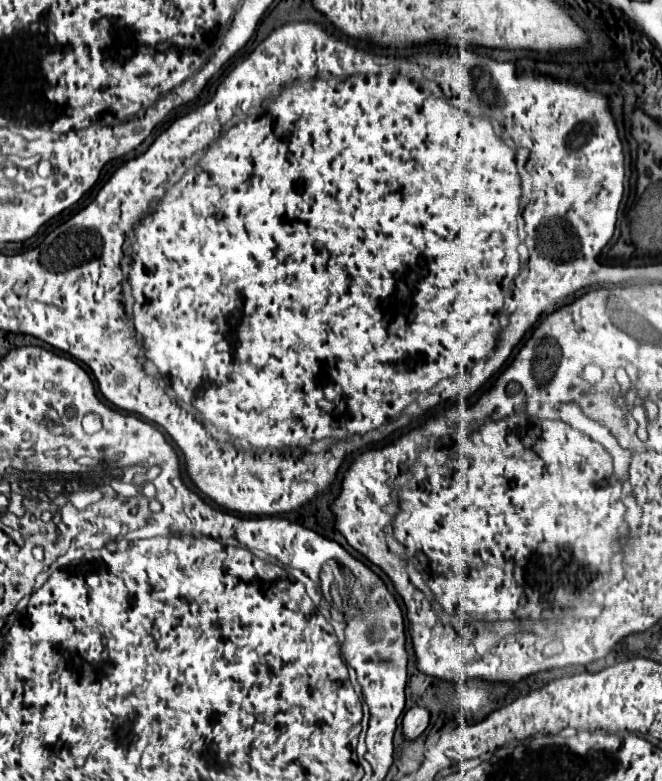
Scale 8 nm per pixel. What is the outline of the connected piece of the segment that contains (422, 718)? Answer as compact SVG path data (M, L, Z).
M418 706L410 708L410 710L404 714L404 718L402 718L402 736L404 736L406 740L418 738L418 736L426 730L428 720L430 720L428 710L418 708Z

